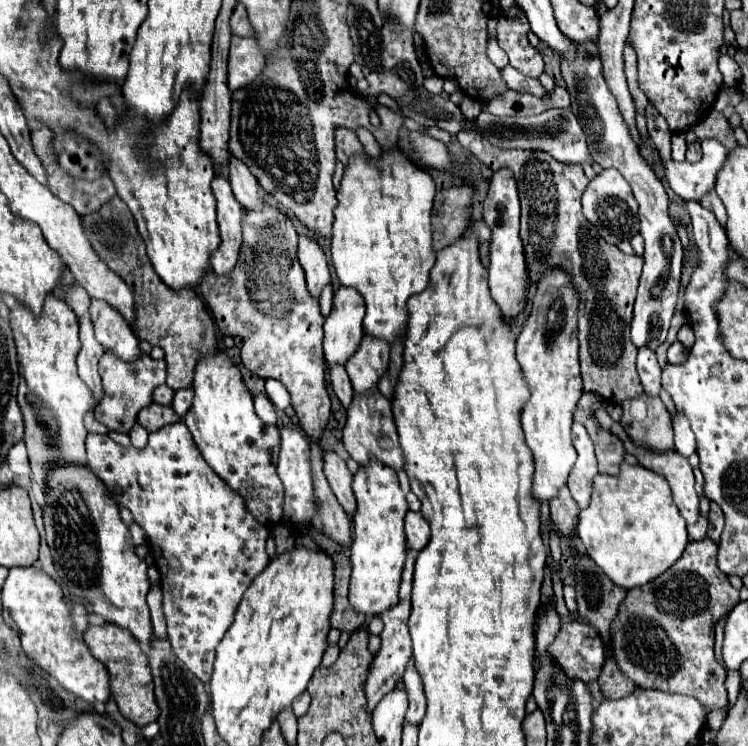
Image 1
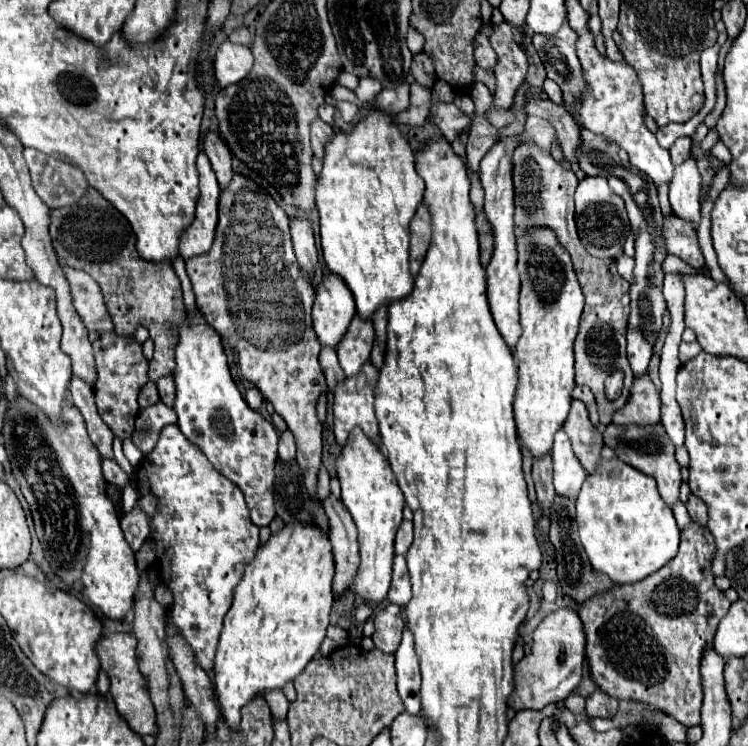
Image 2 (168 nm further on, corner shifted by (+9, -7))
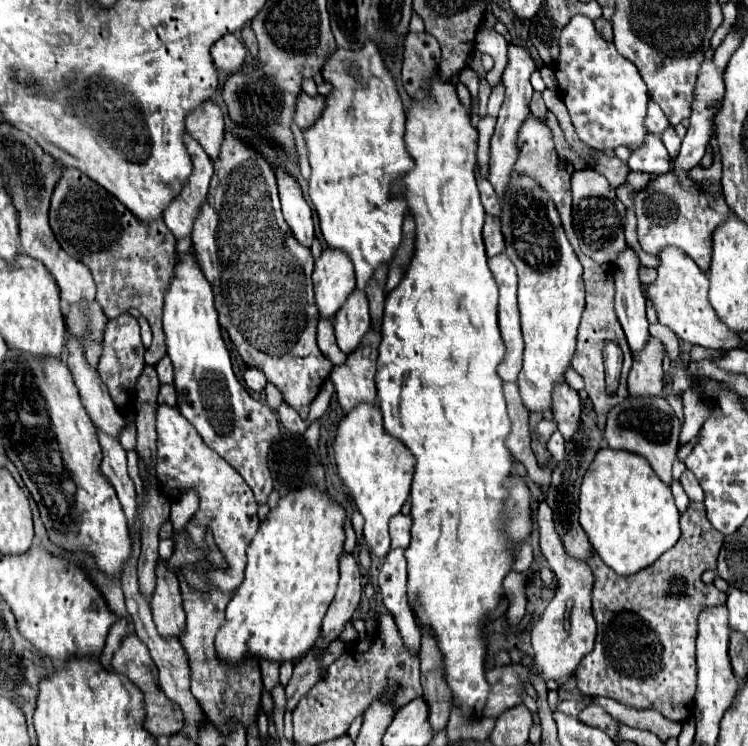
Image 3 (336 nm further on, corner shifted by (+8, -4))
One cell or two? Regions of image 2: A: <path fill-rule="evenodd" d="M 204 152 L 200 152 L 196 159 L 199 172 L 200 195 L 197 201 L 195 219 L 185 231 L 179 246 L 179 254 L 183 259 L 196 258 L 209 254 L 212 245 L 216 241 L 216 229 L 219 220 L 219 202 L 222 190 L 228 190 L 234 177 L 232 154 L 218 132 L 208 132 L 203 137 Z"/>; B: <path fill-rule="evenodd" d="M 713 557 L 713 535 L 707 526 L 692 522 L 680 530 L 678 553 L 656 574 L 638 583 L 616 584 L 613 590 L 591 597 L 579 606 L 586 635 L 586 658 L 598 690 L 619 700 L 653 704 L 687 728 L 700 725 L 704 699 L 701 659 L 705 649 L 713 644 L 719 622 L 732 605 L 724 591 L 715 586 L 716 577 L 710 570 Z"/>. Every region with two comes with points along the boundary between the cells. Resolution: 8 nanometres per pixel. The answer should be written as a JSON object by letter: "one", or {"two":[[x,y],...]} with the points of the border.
{"A":{"two":[[204,152],[213,171],[222,189]]},"B":"one"}

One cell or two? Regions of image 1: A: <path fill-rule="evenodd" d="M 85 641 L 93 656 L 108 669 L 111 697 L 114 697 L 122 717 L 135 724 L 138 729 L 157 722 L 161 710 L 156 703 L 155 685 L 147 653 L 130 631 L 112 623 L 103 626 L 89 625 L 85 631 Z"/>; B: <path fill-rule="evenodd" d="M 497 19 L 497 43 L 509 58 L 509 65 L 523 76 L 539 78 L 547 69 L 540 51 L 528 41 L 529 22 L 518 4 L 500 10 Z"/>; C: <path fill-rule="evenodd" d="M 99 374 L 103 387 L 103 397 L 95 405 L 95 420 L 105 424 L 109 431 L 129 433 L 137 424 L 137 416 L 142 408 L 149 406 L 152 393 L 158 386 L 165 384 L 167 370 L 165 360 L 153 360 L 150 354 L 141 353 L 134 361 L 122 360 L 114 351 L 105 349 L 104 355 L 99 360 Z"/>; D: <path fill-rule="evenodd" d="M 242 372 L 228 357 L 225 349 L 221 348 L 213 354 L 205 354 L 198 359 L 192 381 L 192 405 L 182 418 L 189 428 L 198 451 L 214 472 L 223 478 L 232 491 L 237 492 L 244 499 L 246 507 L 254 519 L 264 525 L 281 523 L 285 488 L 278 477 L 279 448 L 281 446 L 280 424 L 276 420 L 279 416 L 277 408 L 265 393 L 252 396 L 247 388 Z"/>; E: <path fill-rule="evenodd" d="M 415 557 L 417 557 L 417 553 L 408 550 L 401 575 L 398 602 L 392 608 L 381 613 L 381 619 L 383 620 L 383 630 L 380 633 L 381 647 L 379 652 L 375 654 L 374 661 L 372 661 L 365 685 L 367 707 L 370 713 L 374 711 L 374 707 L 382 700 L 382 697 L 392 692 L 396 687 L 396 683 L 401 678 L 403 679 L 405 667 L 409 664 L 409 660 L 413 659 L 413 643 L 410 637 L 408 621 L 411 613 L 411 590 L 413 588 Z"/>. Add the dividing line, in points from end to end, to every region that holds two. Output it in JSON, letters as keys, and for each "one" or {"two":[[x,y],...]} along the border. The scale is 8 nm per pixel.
{"A":"one","B":"one","C":"one","D":{"two":[[253,396],[255,414],[264,423],[278,424]]},"E":"one"}

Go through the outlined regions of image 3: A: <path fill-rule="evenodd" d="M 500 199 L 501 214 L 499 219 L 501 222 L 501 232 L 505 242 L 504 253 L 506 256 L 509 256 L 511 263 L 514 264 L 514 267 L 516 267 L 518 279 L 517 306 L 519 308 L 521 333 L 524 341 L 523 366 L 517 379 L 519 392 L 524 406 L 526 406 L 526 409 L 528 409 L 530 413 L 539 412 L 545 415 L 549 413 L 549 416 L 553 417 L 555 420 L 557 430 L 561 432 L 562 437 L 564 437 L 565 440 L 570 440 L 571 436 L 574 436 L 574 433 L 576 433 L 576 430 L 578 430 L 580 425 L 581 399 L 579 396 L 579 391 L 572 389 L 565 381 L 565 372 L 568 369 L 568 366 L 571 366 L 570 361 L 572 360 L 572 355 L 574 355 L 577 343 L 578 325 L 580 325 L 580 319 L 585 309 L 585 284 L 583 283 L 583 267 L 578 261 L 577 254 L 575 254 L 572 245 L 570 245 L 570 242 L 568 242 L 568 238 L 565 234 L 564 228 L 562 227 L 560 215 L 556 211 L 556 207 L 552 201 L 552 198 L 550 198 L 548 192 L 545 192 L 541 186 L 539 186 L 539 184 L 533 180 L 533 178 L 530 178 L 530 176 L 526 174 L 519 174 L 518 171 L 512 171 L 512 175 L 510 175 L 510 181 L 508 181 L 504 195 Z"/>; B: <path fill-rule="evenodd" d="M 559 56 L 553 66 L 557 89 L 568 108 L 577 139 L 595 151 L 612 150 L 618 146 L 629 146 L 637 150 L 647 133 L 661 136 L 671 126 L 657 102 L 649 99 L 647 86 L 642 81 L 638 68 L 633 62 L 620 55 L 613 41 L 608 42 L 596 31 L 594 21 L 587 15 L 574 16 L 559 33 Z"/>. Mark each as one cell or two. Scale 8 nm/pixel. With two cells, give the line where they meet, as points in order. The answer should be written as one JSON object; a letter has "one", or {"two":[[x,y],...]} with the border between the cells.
{"A":{"two":[[564,381],[558,382],[553,387],[549,413]]},"B":{"two":[[649,99],[646,102],[645,115],[642,121],[642,126],[647,132]]}}

